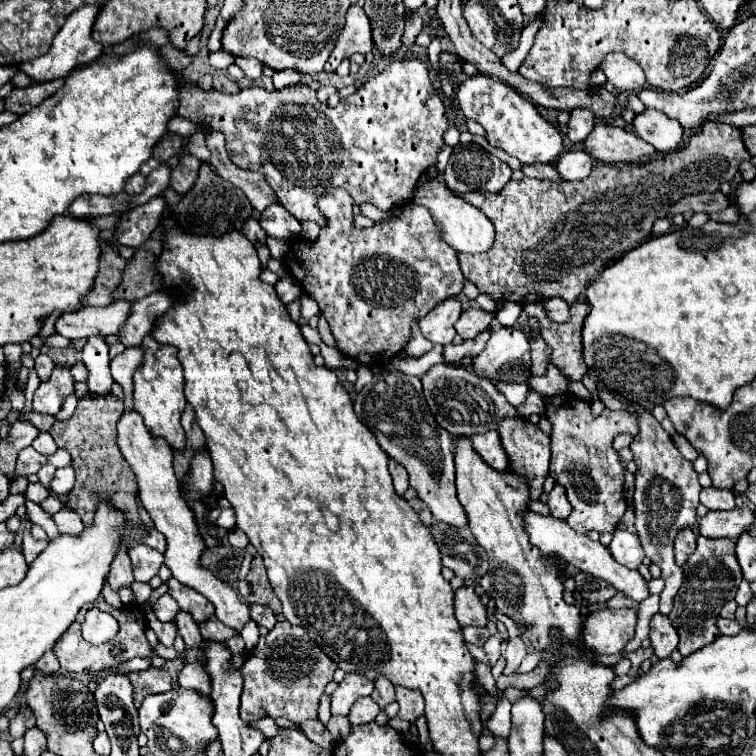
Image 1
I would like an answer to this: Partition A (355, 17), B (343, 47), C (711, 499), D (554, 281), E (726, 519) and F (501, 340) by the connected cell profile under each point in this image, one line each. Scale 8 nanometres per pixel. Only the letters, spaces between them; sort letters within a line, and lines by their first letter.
A B
C
D
E
F

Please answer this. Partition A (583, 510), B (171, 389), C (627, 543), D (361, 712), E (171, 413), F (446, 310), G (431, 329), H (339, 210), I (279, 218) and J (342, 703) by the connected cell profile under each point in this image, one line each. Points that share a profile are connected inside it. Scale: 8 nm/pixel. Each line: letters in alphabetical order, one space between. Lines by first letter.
A
B E
C
D
F G
H
I
J

